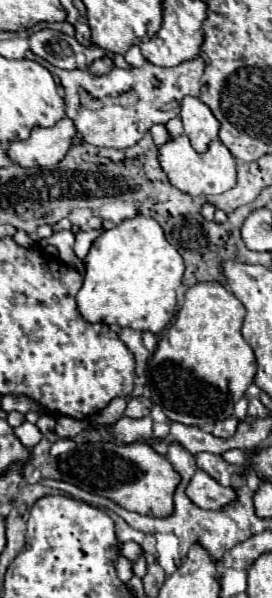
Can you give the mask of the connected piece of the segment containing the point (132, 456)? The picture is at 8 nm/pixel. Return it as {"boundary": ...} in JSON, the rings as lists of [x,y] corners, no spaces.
{"boundary":[[[114,441],[82,443],[74,451],[64,453],[40,467],[42,477],[74,483],[76,487],[108,497],[128,511],[154,517],[170,517],[174,513],[174,491],[180,485],[180,473],[170,461],[158,455],[146,443],[118,445]]]}

